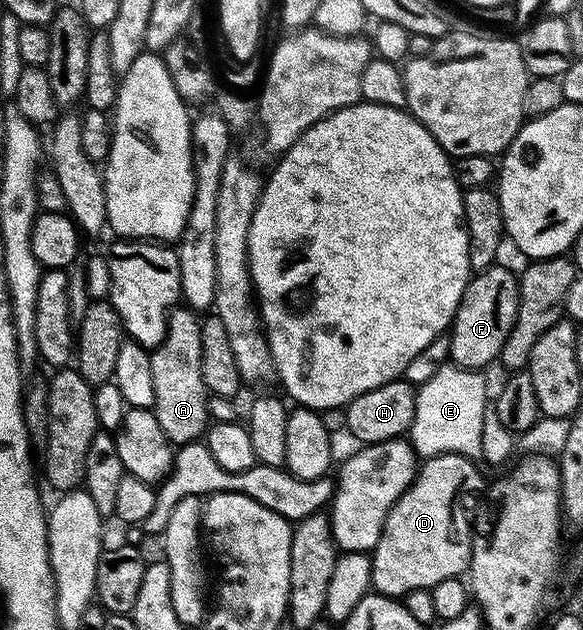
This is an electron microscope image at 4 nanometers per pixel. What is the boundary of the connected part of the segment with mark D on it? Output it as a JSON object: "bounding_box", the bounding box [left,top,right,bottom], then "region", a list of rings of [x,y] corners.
{"bounding_box":[372,475,474,598],"region":[[[417,475],[410,490],[388,513],[382,538],[372,557],[372,587],[381,596],[407,598],[411,592],[426,592],[442,582],[463,577],[472,567],[472,542],[474,531],[460,496],[472,492],[472,480],[468,476]]]}

